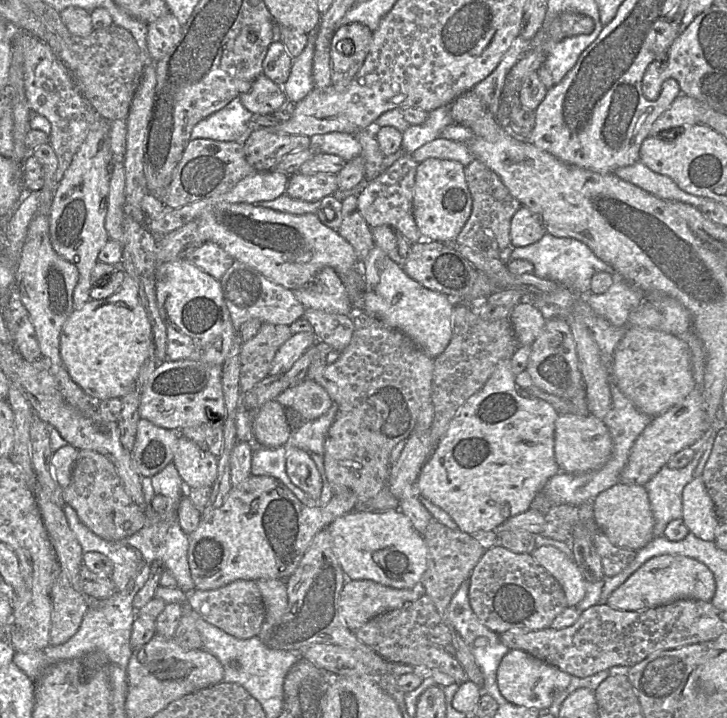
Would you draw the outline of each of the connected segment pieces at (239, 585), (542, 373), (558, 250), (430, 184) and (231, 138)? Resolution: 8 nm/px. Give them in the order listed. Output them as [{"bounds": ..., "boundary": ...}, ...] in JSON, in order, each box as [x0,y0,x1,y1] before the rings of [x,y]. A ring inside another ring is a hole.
[{"bounds":[184,579,266,639],"boundary":[[[240,579],[217,589],[194,588],[184,593],[192,609],[206,622],[238,639],[257,636],[266,618],[264,601],[255,581]]]},{"bounds":[526,318,584,399],"boundary":[[[559,318],[546,320],[543,331],[531,344],[526,370],[537,388],[563,399],[570,399],[584,387],[575,341],[566,320]]]},{"bounds":[510,233,615,296],"boundary":[[[546,233],[539,241],[525,246],[513,248],[510,259],[524,259],[534,266],[533,273],[539,278],[552,280],[587,296],[592,294],[590,283],[592,276],[597,272],[608,272],[615,274],[613,268],[597,257],[594,252],[583,242],[573,238],[555,237]]]},{"bounds":[413,158,472,243],"boundary":[[[429,158],[418,164],[415,173],[413,215],[423,240],[442,243],[455,241],[472,210],[465,166],[454,160]]]},{"bounds":[191,98,253,142],"boundary":[[[234,98],[221,110],[199,121],[191,131],[191,140],[208,139],[223,142],[242,142],[253,128],[253,114]]]}]

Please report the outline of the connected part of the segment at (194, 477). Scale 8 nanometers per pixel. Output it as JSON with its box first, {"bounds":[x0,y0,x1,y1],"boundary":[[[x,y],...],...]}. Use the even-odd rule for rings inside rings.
{"bounds":[172,435,217,487],"boundary":[[[180,435],[172,461],[186,487],[212,487],[217,476],[217,458]]]}

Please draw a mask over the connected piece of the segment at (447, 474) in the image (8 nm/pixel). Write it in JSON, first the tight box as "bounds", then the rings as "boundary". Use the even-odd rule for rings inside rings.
{"bounds":[417,357,560,535],"boundary":[[[506,357],[498,363],[484,386],[466,401],[459,412],[451,420],[445,434],[435,446],[435,449],[423,466],[417,480],[418,496],[428,499],[430,502],[444,510],[457,524],[459,530],[469,535],[480,530],[494,531],[508,519],[530,510],[534,499],[541,493],[546,483],[560,472],[554,451],[555,423],[559,416],[558,412],[549,403],[543,400],[519,396],[515,387],[515,375],[511,369],[511,357]]]}

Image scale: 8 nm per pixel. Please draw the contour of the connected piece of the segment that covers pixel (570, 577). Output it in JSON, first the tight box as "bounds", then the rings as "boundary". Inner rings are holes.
{"bounds":[531,546,586,607],"boundary":[[[553,546],[536,548],[531,555],[558,581],[564,591],[567,607],[576,607],[585,596],[586,580],[574,560]]]}

